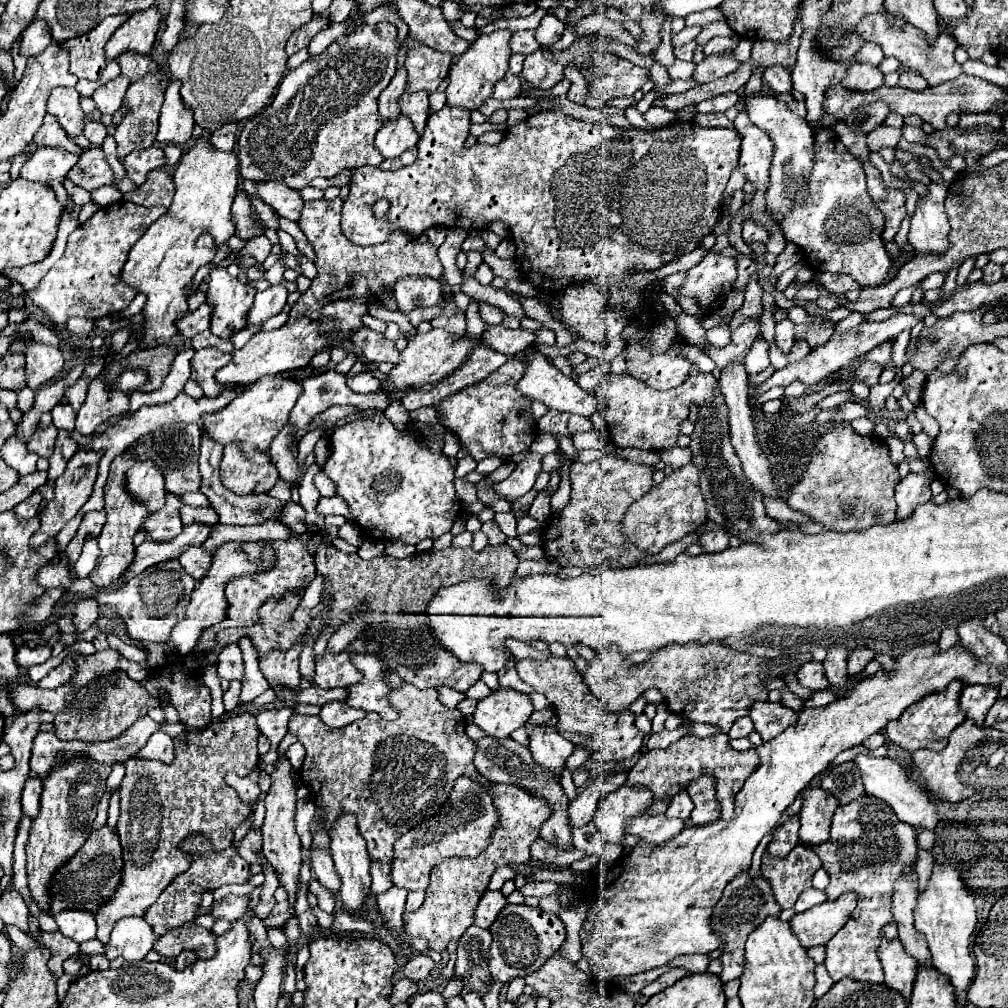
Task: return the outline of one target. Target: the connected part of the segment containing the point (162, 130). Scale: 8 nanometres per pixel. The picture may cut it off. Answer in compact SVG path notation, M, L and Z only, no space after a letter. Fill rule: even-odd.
M172 80L166 90L166 96L164 96L160 128L158 128L158 136L156 136L156 140L162 144L166 144L166 142L184 144L192 136L194 116L192 116L192 108L188 108L184 104L184 100L180 96L180 88L182 88L182 82Z

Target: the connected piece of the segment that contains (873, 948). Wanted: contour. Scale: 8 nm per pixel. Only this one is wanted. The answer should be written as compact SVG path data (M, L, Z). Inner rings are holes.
M874 796L856 800L856 808L838 808L832 818L830 840L812 846L820 856L822 866L830 874L830 884L824 890L828 900L838 900L846 892L858 896L858 908L850 914L846 924L826 944L826 970L834 982L842 978L866 980L874 984L884 982L878 948L886 940L882 928L892 922L892 894L894 882L906 868L912 868L918 860L918 842L912 826L898 820L892 808ZM894 862L894 864L884 864ZM902 862L902 864L898 864Z

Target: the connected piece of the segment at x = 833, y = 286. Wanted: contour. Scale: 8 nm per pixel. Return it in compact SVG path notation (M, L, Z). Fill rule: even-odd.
M824 272L818 276L820 284L826 288L826 290L832 290L836 294L846 294L848 290L861 290L862 286L856 284L856 280L852 280L850 276L846 274L832 274L832 272Z

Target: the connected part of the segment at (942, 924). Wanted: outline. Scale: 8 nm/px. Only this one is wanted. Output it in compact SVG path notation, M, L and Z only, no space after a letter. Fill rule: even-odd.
M934 864L932 878L926 886L926 890L918 896L918 904L914 910L914 926L920 934L924 934L928 942L928 950L932 954L932 966L948 976L950 984L956 990L958 1004L966 996L968 986L974 980L976 974L976 958L972 956L970 948L970 938L976 928L976 908L974 908L974 898L962 884L958 870L952 866L942 866Z

